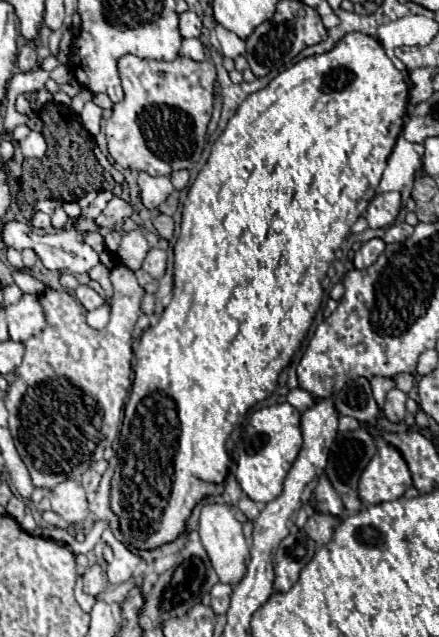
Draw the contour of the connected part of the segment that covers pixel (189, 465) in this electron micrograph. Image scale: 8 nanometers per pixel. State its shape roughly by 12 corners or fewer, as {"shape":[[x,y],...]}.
{"shape":[[346,34],[250,94],[182,210],[112,510],[222,484],[410,106]]}

